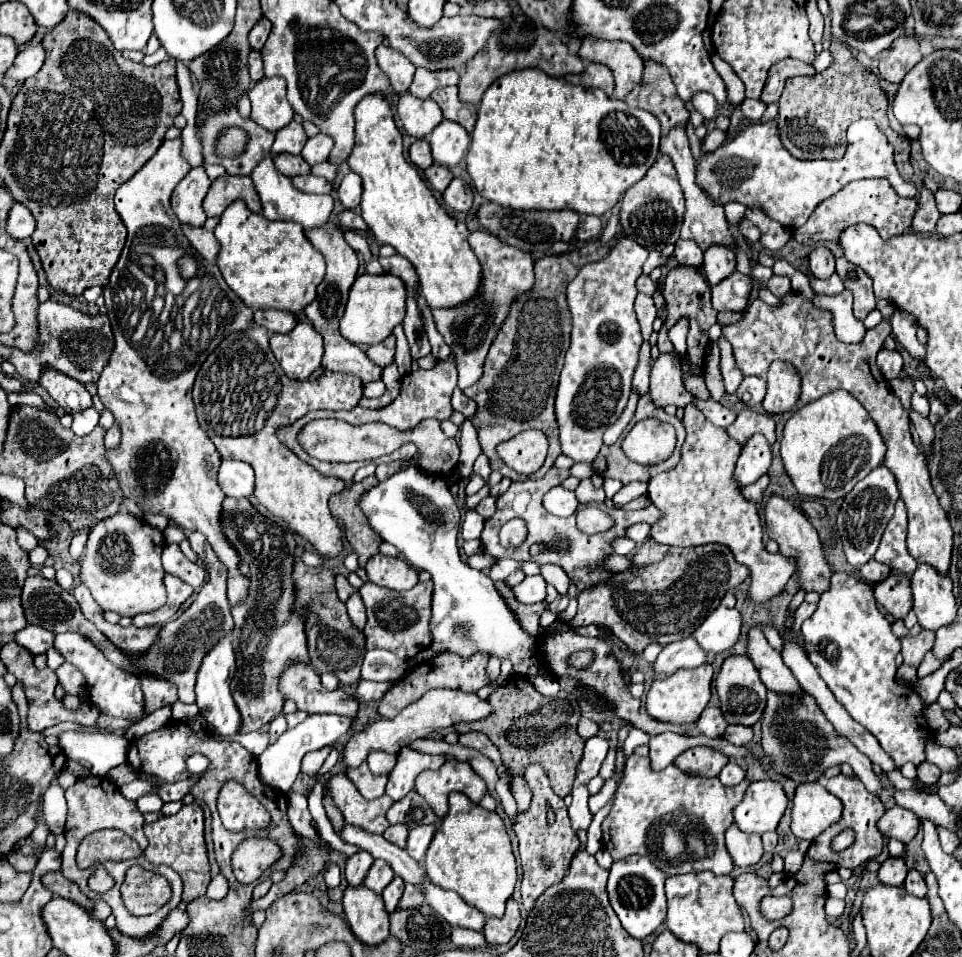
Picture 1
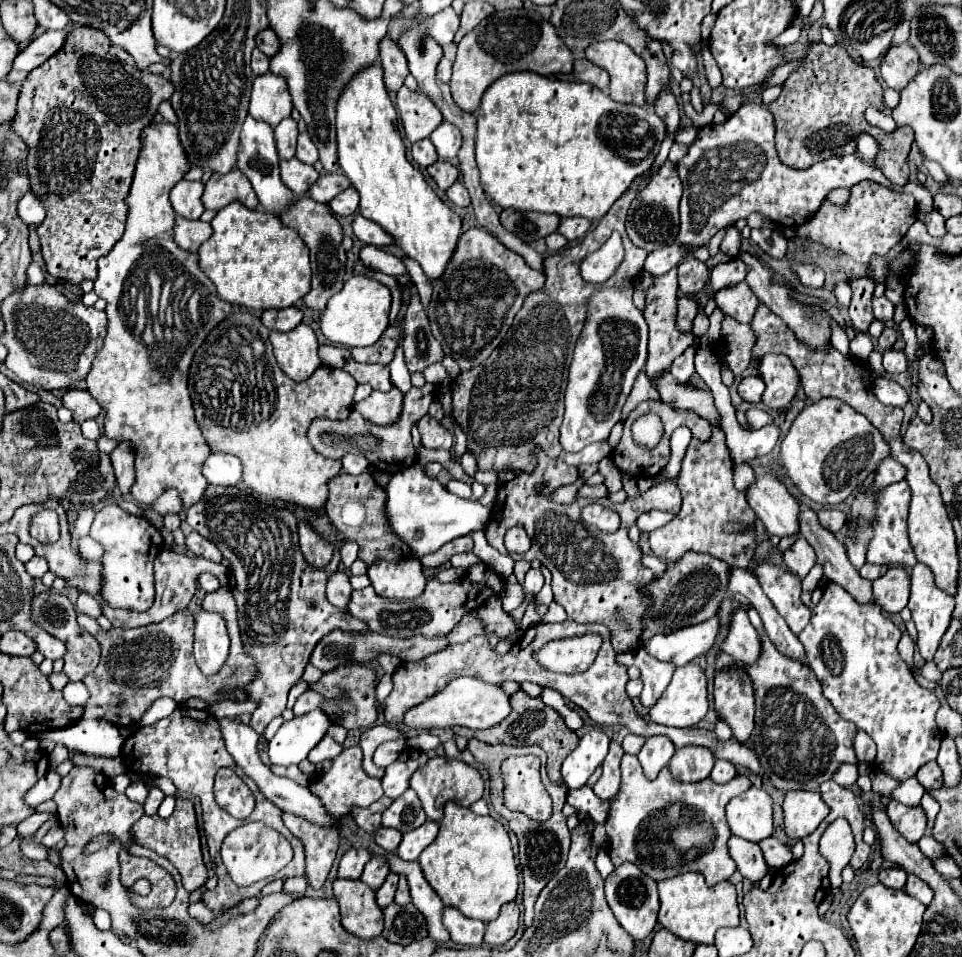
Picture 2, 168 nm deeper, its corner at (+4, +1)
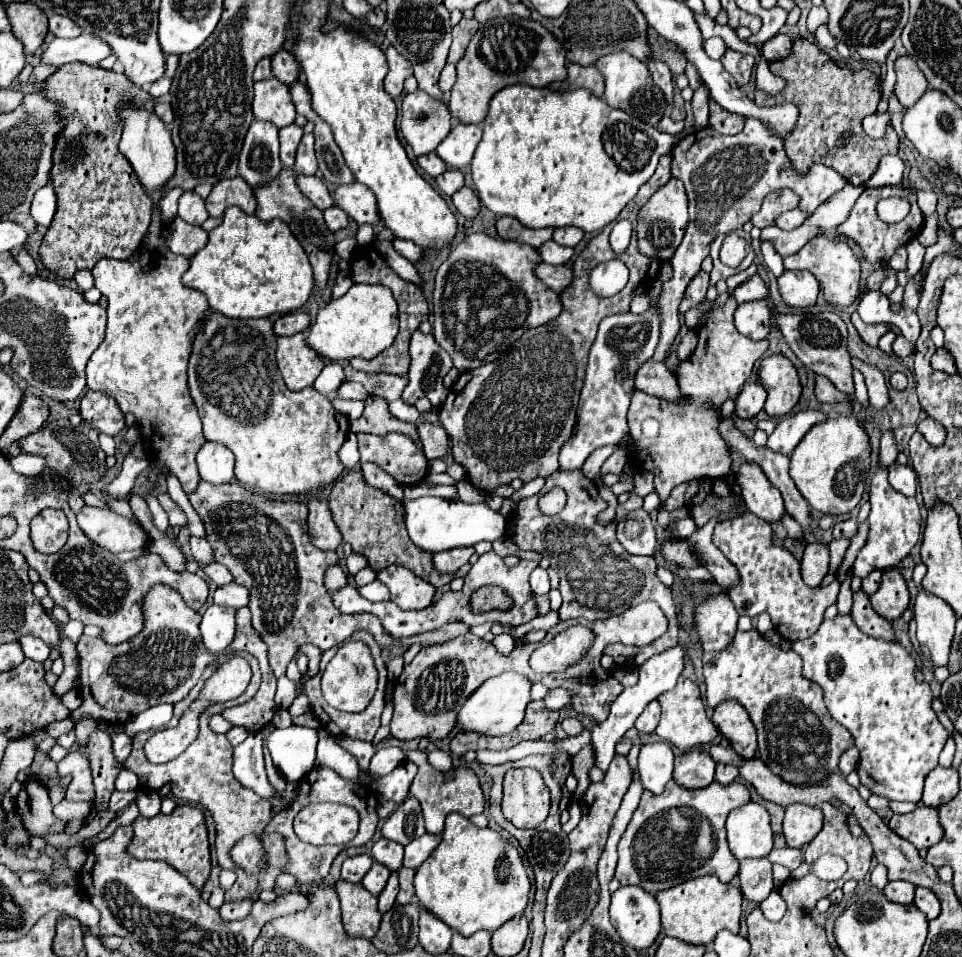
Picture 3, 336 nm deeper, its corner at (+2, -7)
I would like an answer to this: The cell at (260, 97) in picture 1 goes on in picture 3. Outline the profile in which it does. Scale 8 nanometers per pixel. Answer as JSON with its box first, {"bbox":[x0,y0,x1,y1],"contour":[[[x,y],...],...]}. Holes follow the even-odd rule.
{"bbox":[253,79,295,129],"contour":[[[267,79],[255,83],[255,99],[253,99],[253,115],[255,119],[267,119],[275,123],[279,129],[291,125],[295,121],[295,105],[289,93],[289,87],[279,83],[279,79]]]}

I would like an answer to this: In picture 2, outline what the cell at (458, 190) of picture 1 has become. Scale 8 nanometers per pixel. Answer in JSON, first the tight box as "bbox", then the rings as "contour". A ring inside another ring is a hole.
{"bbox":[447,181,471,207],"contour":[[[457,181],[457,183],[453,183],[449,189],[447,189],[447,197],[449,197],[449,201],[453,203],[453,205],[457,205],[457,207],[467,207],[471,201],[469,201],[469,193],[467,193],[467,189],[465,189],[465,185],[461,183],[461,181]]]}

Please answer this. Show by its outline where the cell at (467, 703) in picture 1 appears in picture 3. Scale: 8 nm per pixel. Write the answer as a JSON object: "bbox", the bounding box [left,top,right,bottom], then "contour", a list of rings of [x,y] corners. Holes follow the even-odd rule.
{"bbox":[457,673,531,735],"contour":[[[503,673],[487,679],[471,699],[461,707],[457,725],[463,731],[475,731],[483,735],[509,735],[525,717],[527,703],[531,701],[531,681],[519,673]]]}

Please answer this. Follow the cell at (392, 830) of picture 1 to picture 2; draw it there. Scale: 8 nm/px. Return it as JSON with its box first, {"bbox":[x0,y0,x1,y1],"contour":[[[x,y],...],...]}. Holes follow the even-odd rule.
{"bbox":[375,827,403,851],"contour":[[[383,827],[381,831],[375,833],[375,843],[377,843],[381,849],[385,849],[385,851],[395,851],[395,849],[399,847],[399,843],[401,843],[401,837],[403,837],[401,831]]]}

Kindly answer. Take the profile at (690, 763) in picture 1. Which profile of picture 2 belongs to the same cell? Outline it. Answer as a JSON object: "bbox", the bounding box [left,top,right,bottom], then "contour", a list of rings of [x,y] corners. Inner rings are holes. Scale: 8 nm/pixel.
{"bbox":[675,747,715,781],"contour":[[[681,747],[675,751],[675,777],[679,781],[703,781],[713,769],[715,757],[705,747]]]}

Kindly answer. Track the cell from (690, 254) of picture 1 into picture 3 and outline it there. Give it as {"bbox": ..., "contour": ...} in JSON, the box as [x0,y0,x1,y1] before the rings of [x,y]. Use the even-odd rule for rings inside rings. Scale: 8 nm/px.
{"bbox":[679,271,709,313],"contour":[[[705,271],[697,273],[695,279],[689,283],[689,287],[685,291],[685,297],[683,297],[681,305],[679,305],[679,313],[685,313],[685,311],[697,307],[705,299],[707,287],[709,287],[709,273],[705,273]]]}

